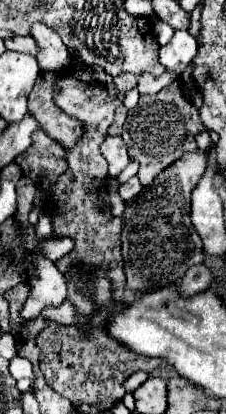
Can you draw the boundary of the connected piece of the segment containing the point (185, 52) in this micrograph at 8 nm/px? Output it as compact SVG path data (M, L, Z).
M176 31L172 41L160 47L160 65L174 75L182 75L198 53L198 43L188 31Z

